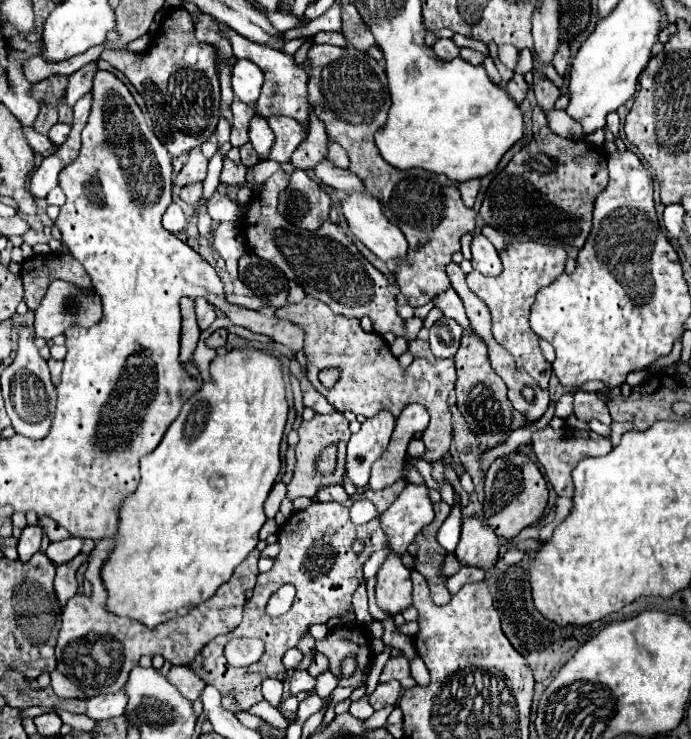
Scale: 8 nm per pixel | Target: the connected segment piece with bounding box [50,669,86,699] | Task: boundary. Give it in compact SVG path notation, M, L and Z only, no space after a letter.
M56 669L50 673L50 677L52 677L52 683L50 685L56 691L56 695L60 695L60 697L74 697L74 699L86 699L86 693L82 693L76 685L72 685L72 681L68 681Z

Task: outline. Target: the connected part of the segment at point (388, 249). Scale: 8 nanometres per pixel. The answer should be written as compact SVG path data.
M366 193L366 195L348 195L348 197L342 199L342 213L344 213L346 221L348 221L350 231L352 231L378 259L382 259L382 261L386 261L386 263L396 263L396 261L400 261L400 259L406 257L408 243L406 243L406 239L404 239L404 233L384 217L384 213L382 213L380 203L378 203L376 197L372 197L370 193Z

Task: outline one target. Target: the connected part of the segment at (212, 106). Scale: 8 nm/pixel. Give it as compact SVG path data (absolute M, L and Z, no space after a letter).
M182 7L166 11L150 49L132 53L128 49L106 49L102 59L122 71L142 95L152 117L158 139L166 145L172 157L178 157L204 143L216 129L220 119L220 81L212 57L214 45L200 43L194 35L190 13Z

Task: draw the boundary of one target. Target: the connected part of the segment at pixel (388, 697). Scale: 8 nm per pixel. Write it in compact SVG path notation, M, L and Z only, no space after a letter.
M388 681L388 683L378 683L376 691L370 697L370 705L374 709L382 709L386 705L396 705L400 699L400 683L398 681Z

